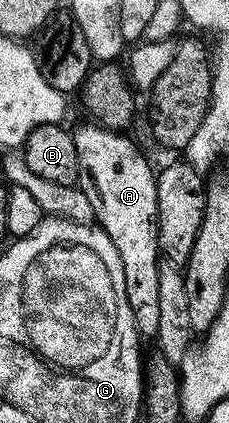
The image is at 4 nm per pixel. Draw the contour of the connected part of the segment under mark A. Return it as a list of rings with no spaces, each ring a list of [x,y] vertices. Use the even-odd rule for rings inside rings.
[[[85,120],[78,130],[72,131],[72,136],[81,169],[79,188],[87,200],[91,200],[96,225],[111,236],[111,244],[115,244],[115,252],[119,252],[119,260],[123,260],[123,288],[127,288],[127,304],[131,304],[131,316],[135,320],[137,333],[142,339],[156,339],[159,332],[158,287],[162,256],[157,239],[157,175],[154,167],[149,167],[148,160],[137,155],[128,133],[107,130],[95,121]]]

